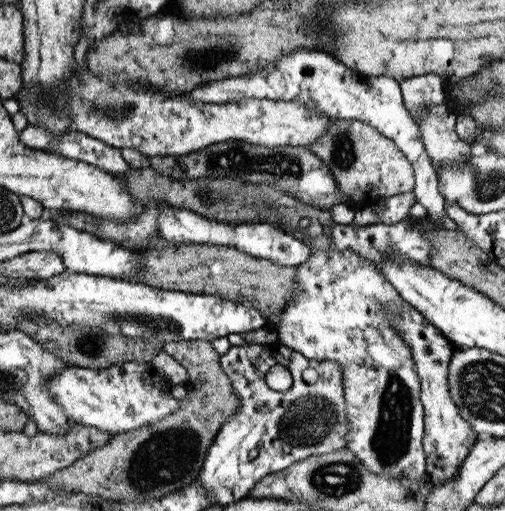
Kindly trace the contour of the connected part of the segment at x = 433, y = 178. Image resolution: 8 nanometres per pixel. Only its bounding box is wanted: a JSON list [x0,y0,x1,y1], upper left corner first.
[188,48,451,227]

